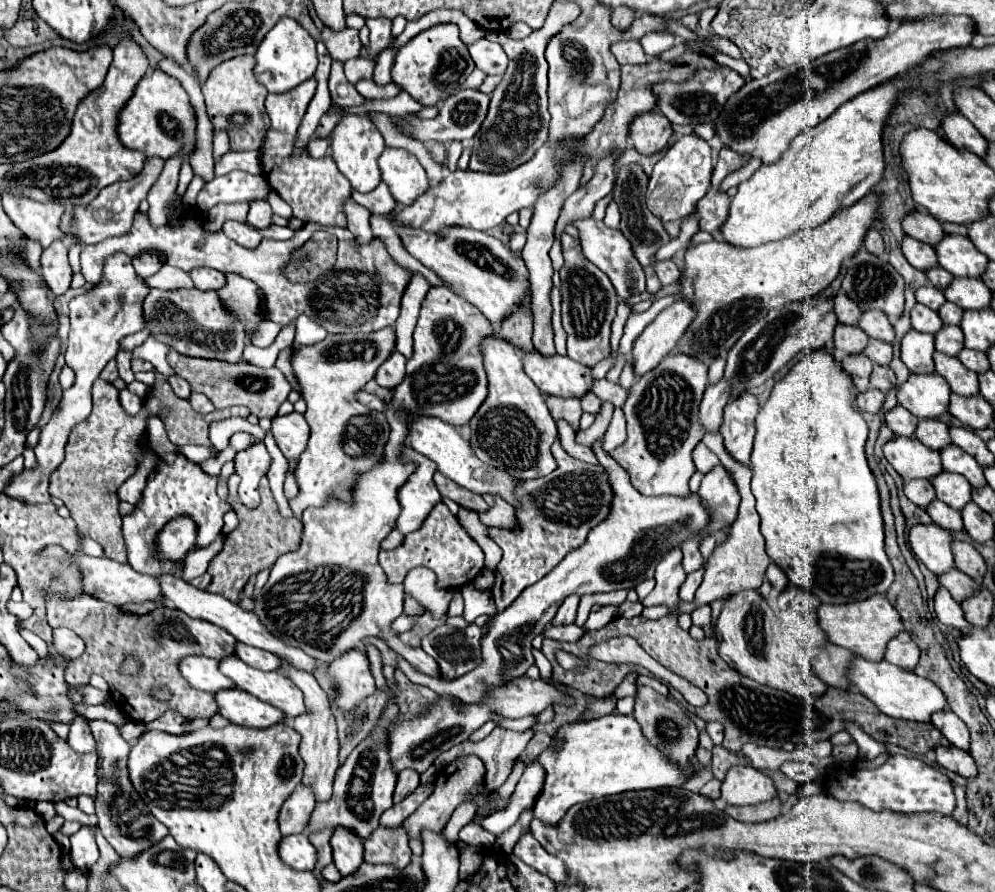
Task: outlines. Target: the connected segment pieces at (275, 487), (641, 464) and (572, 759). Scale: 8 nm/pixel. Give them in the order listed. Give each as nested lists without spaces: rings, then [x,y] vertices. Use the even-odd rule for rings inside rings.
[[[266,432],[266,438],[264,438],[264,444],[272,456],[272,466],[270,466],[270,472],[268,472],[268,480],[270,480],[270,488],[272,488],[272,494],[280,506],[280,512],[282,516],[292,516],[292,510],[288,506],[288,500],[286,496],[282,494],[282,480],[286,480],[286,472],[288,472],[288,460],[284,458],[284,454],[280,452],[274,436],[270,432]]]
[[[672,352],[672,356],[666,356],[666,360],[662,360],[662,364],[654,368],[654,372],[648,372],[646,376],[636,380],[630,388],[626,404],[622,406],[628,438],[622,446],[612,450],[610,456],[630,474],[632,486],[642,492],[642,496],[688,496],[688,480],[696,472],[692,450],[702,440],[702,430],[698,428],[698,406],[706,390],[706,374],[708,368],[704,364],[698,364],[698,360]]]
[[[610,714],[588,722],[566,724],[558,730],[556,738],[562,740],[562,750],[554,752],[548,748],[538,758],[538,764],[546,770],[546,780],[534,804],[534,816],[546,824],[558,824],[574,804],[630,790],[680,788],[704,770],[698,762],[690,764],[694,770],[678,768],[668,754],[646,740],[634,716]]]

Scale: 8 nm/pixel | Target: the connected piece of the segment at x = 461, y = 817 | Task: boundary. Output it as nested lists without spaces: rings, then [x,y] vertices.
[[[466,801],[460,804],[443,829],[444,837],[448,838],[450,842],[456,843],[459,840],[459,831],[472,821],[476,810],[477,807],[472,801]]]

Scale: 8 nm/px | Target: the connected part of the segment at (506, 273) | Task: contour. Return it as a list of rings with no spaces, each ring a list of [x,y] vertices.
[[[410,228],[410,232],[402,232],[400,238],[404,248],[414,258],[418,258],[426,268],[434,270],[450,290],[482,310],[482,314],[496,328],[506,320],[506,316],[510,316],[518,306],[524,304],[526,290],[530,286],[528,268],[524,266],[524,260],[514,256],[512,250],[498,238],[468,228],[450,228],[446,236],[434,236]]]

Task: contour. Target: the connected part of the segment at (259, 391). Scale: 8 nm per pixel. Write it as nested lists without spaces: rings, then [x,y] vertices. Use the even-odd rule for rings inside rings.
[[[170,352],[170,364],[174,364],[174,370],[178,372],[180,378],[190,382],[192,392],[206,394],[214,404],[214,408],[218,410],[228,406],[246,406],[258,418],[274,418],[280,404],[288,398],[292,390],[292,386],[278,368],[258,368],[246,362],[230,364],[220,360],[202,360],[182,356],[178,352]],[[210,380],[214,380],[214,388],[210,388]]]

